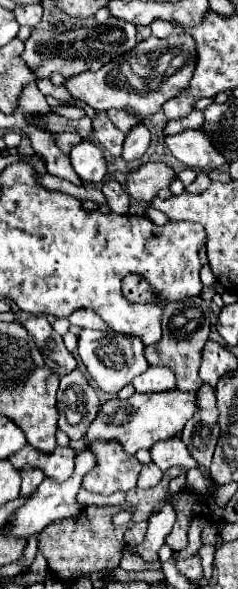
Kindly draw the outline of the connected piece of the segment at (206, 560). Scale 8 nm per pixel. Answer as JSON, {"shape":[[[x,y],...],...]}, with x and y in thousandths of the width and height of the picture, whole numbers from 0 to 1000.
{"shape":[[[903,925],[845,929],[845,932],[828,935],[828,942],[836,942],[836,949],[845,949],[853,966],[878,973],[878,969],[887,969],[887,956],[895,956],[895,942],[903,942]]]}

